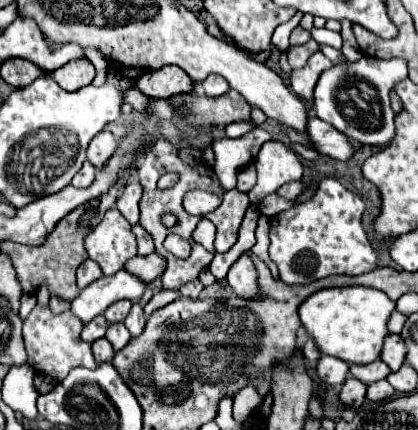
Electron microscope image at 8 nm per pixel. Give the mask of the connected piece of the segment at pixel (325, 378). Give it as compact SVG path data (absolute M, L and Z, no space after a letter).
M323 355L317 363L317 377L327 385L333 385L333 387L341 385L347 379L347 375L349 375L349 365L341 359Z

